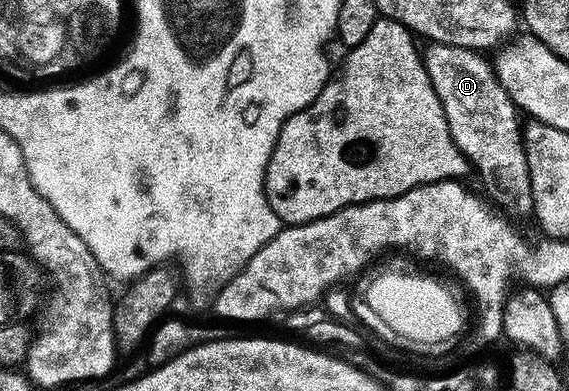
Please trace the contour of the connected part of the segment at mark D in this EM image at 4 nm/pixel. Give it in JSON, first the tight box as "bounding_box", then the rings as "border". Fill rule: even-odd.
{"bounding_box":[425,45,535,215],"border":[[[428,45],[425,50],[427,71],[431,77],[433,88],[443,105],[443,111],[450,125],[451,135],[458,148],[466,155],[470,165],[477,168],[489,195],[500,207],[511,208],[517,214],[530,215],[535,208],[532,198],[532,174],[529,172],[529,162],[523,126],[519,124],[521,111],[513,104],[509,92],[499,83],[495,75],[494,65],[486,62],[484,55],[477,50],[466,50],[463,47]]]}

